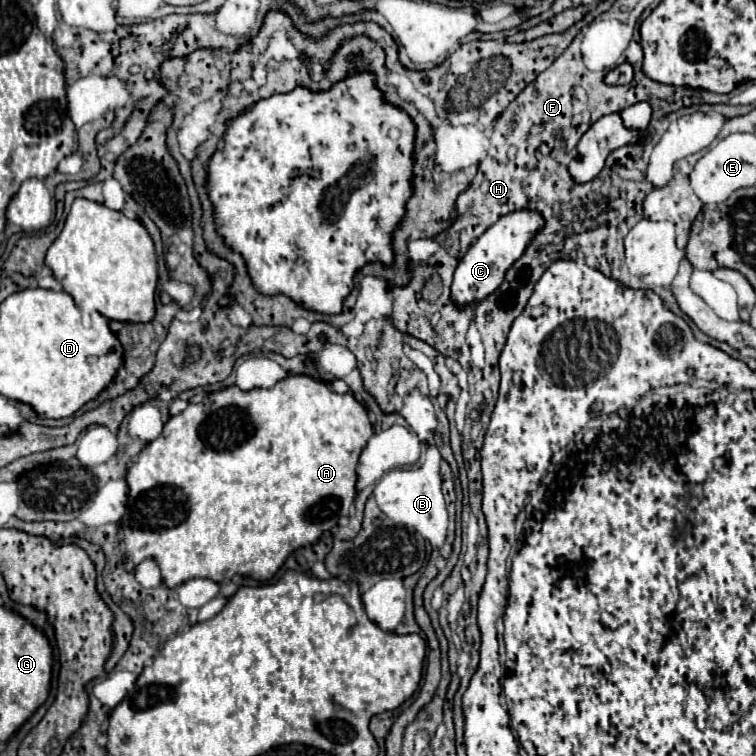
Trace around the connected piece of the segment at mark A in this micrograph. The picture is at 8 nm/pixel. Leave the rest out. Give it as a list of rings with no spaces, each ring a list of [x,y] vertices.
[[[287,375],[275,387],[271,389],[251,389],[241,391],[239,387],[231,385],[223,391],[211,393],[199,403],[189,403],[189,407],[173,415],[165,427],[163,433],[151,441],[135,459],[135,463],[127,471],[127,483],[129,483],[129,501],[127,501],[127,517],[123,519],[123,531],[125,531],[125,553],[133,559],[133,563],[141,563],[145,557],[153,557],[159,567],[161,575],[167,587],[175,589],[177,585],[185,583],[187,579],[195,577],[207,577],[217,583],[223,579],[231,579],[233,575],[247,575],[259,581],[269,581],[275,577],[275,573],[285,563],[285,557],[293,553],[295,549],[315,543],[325,531],[331,531],[339,517],[349,517],[349,509],[355,501],[357,489],[357,463],[359,455],[367,443],[367,439],[373,435],[373,425],[369,421],[367,409],[363,403],[359,403],[351,393],[335,393],[329,383],[313,379],[309,375]]]

